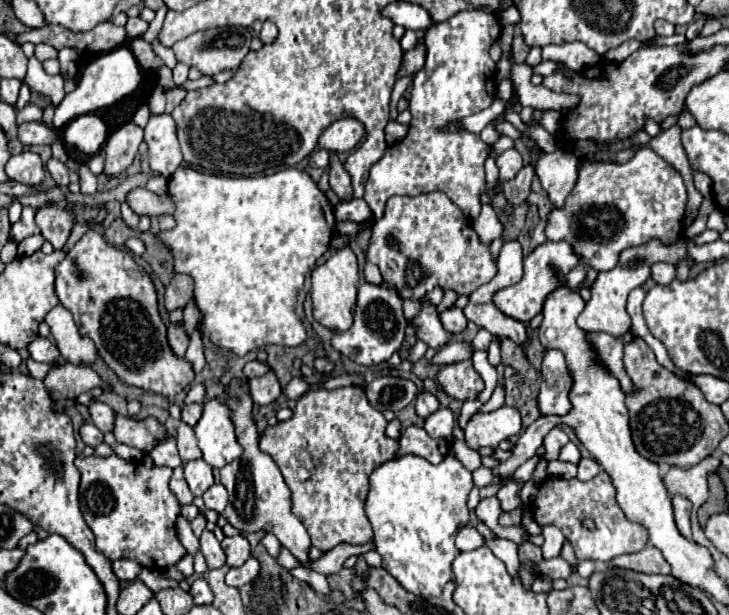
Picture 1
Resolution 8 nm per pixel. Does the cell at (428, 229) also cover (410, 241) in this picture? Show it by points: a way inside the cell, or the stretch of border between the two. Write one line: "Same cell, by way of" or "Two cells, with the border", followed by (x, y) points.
Same cell, by way of (419, 237)

